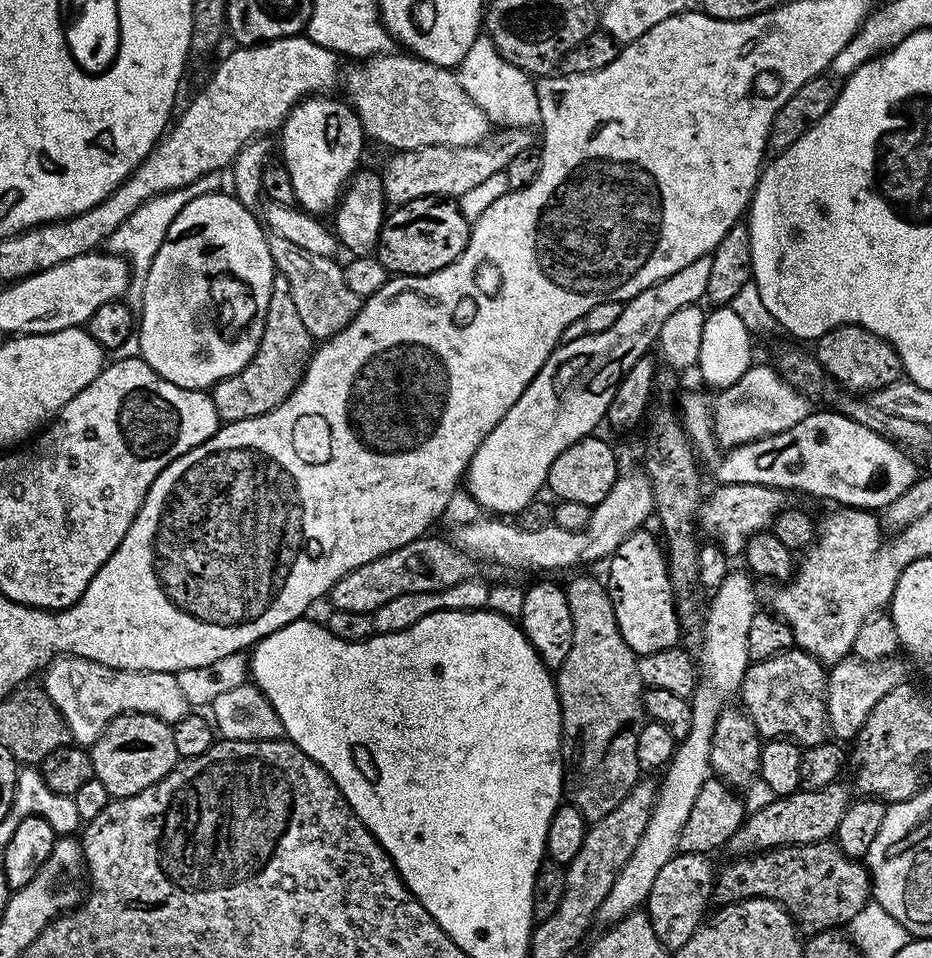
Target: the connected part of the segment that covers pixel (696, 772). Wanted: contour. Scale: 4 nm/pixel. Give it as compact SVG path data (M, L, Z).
M736 570L729 571L728 577L722 582L722 586L711 593L712 605L707 605L702 629L702 643L698 649L698 683L695 692L690 697L692 705L692 717L690 718L690 732L684 740L679 741L676 753L667 768L663 769L662 777L656 793L656 805L652 807L650 822L646 822L646 830L642 830L642 838L638 838L638 846L634 846L634 854L630 854L630 862L620 867L619 874L614 878L614 886L610 886L610 892L602 902L598 911L598 920L601 925L607 926L618 923L622 918L637 911L647 901L650 894L650 886L654 886L654 878L658 870L670 862L670 858L677 855L680 847L680 835L682 826L686 826L686 818L690 818L690 810L694 810L694 798L698 798L698 790L710 779L710 746L716 720L725 707L727 696L735 697L740 690L740 683L749 666L748 651L746 650L746 633L750 627L750 618L758 611L756 598L752 594L752 584Z

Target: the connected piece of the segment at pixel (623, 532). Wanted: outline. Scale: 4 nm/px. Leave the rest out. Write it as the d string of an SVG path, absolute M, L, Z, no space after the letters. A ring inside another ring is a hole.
M637 470L637 472L621 473L617 477L614 486L610 488L610 493L592 509L590 522L584 527L583 532L562 530L562 526L558 526L554 522L542 526L542 530L522 530L519 523L509 522L504 518L481 518L469 524L455 525L451 529L452 536L450 535L450 540L460 551L464 551L468 555L480 560L484 558L512 568L558 570L600 559L602 559L601 561L609 559L630 533L639 531L645 525L643 523L648 518L649 520L651 519L654 511L655 504L653 502L652 484L649 481L647 473Z

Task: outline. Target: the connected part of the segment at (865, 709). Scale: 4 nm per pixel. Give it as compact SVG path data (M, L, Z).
M850 654L827 669L824 701L828 711L828 730L837 741L855 741L870 710L874 710L877 702L886 694L890 694L890 690L894 690L894 686L898 686L905 679L904 664L898 659L866 662Z

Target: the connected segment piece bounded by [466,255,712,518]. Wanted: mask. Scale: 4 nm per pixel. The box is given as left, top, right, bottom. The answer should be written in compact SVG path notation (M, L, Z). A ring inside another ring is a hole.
M706 255L682 266L678 274L670 274L670 278L659 280L627 301L621 307L618 318L614 318L613 324L606 326L606 330L585 332L573 340L564 340L552 351L542 370L538 370L530 386L526 386L522 398L518 398L518 402L514 402L514 406L506 410L506 418L502 418L502 422L498 422L498 426L494 426L494 430L486 434L474 458L468 463L466 491L474 497L485 513L508 518L511 517L511 512L512 515L519 514L531 500L541 495L542 489L548 483L550 466L554 466L554 458L558 458L558 454L562 454L566 446L574 446L574 442L593 435L597 431L596 427L605 423L614 390L622 382L630 366L634 366L638 358L653 351L666 318L670 318L670 314L674 314L682 306L700 304L705 299L706 278L710 274L711 261L711 255Z

